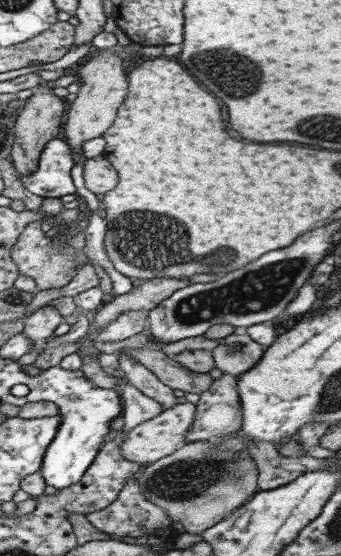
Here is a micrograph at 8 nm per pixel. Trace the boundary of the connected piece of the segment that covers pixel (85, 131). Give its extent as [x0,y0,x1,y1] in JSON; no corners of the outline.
[60,43,139,156]

